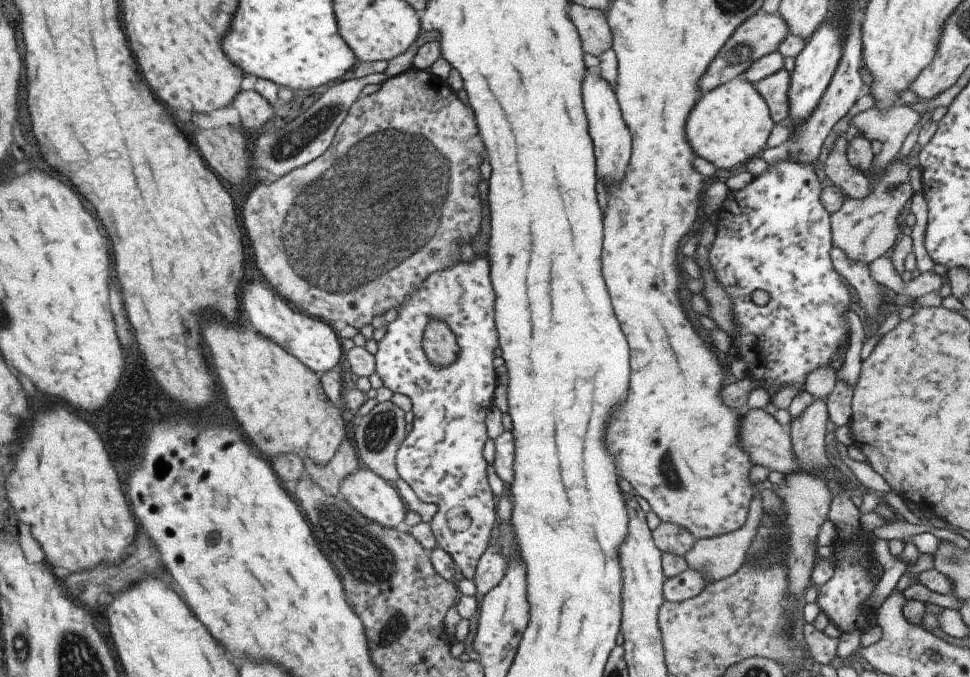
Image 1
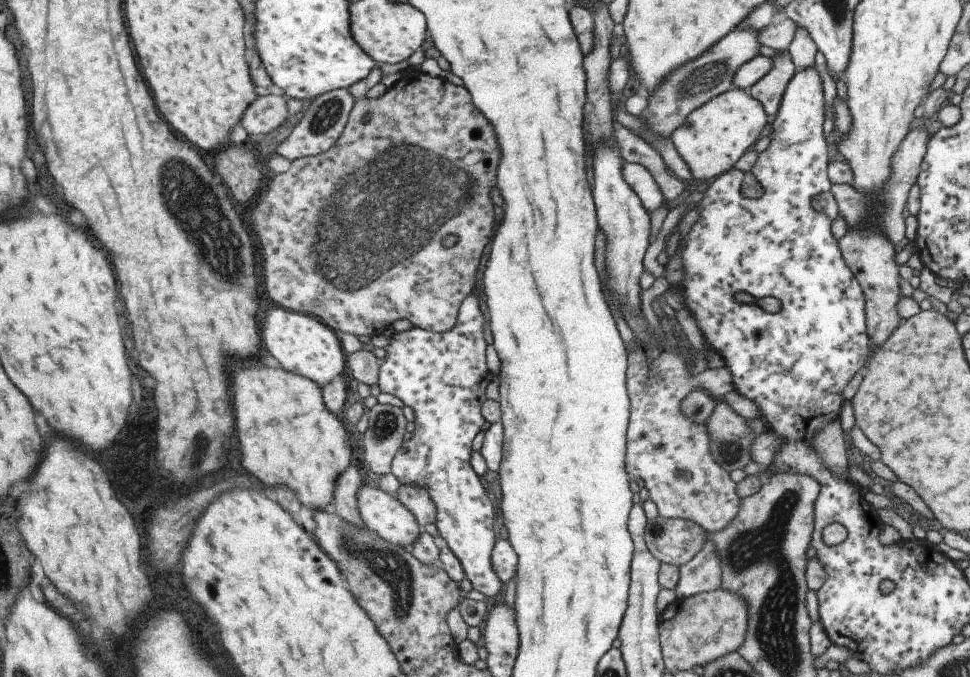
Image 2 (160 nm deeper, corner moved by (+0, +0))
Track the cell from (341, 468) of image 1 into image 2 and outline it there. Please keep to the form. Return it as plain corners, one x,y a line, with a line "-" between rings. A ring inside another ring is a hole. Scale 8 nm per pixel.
349,465
334,482
333,500
328,509
338,518
360,529
367,529
356,509
356,494
360,485
366,480
364,477
363,471

